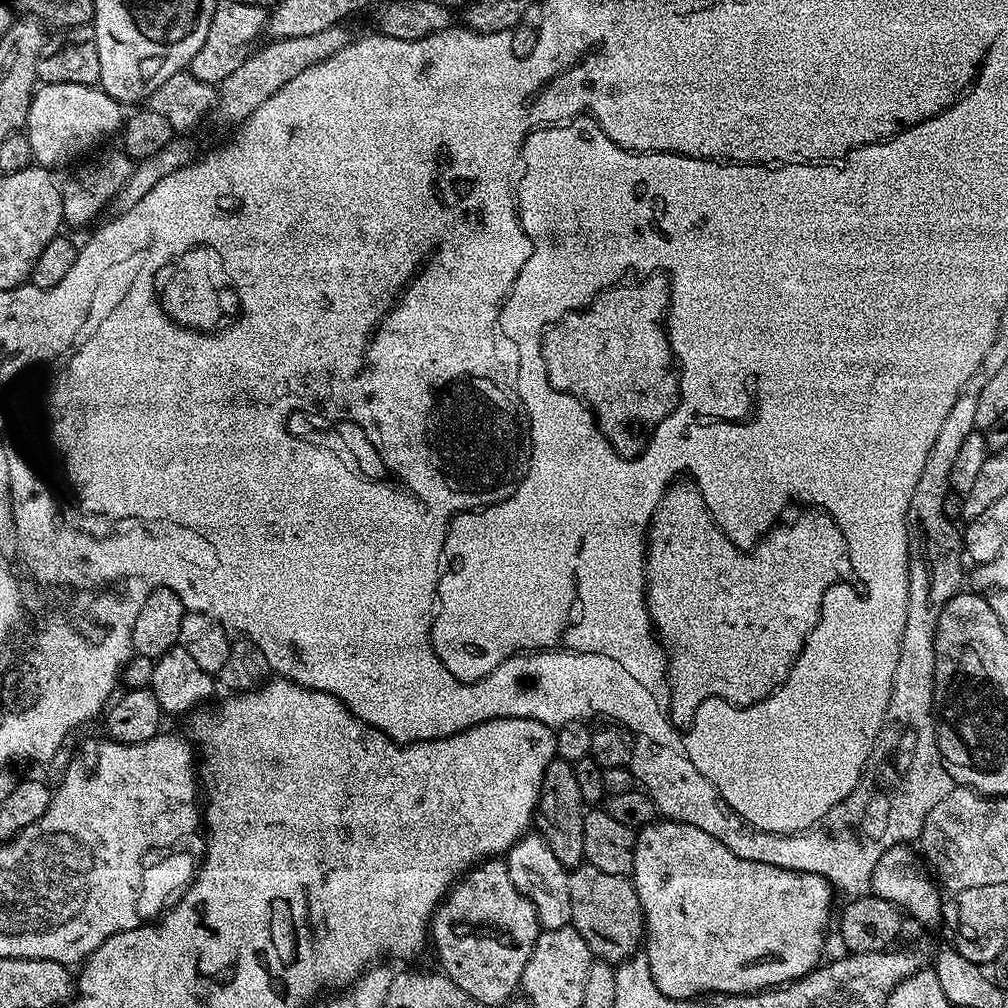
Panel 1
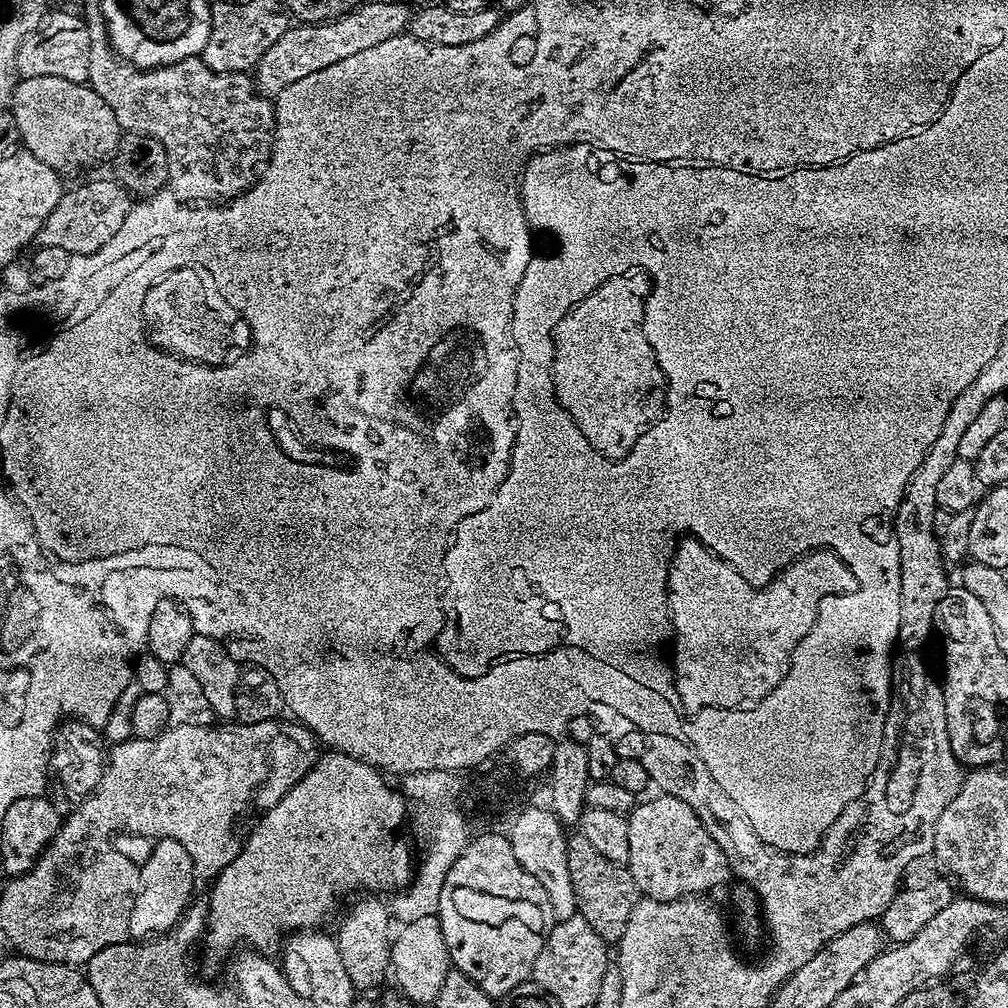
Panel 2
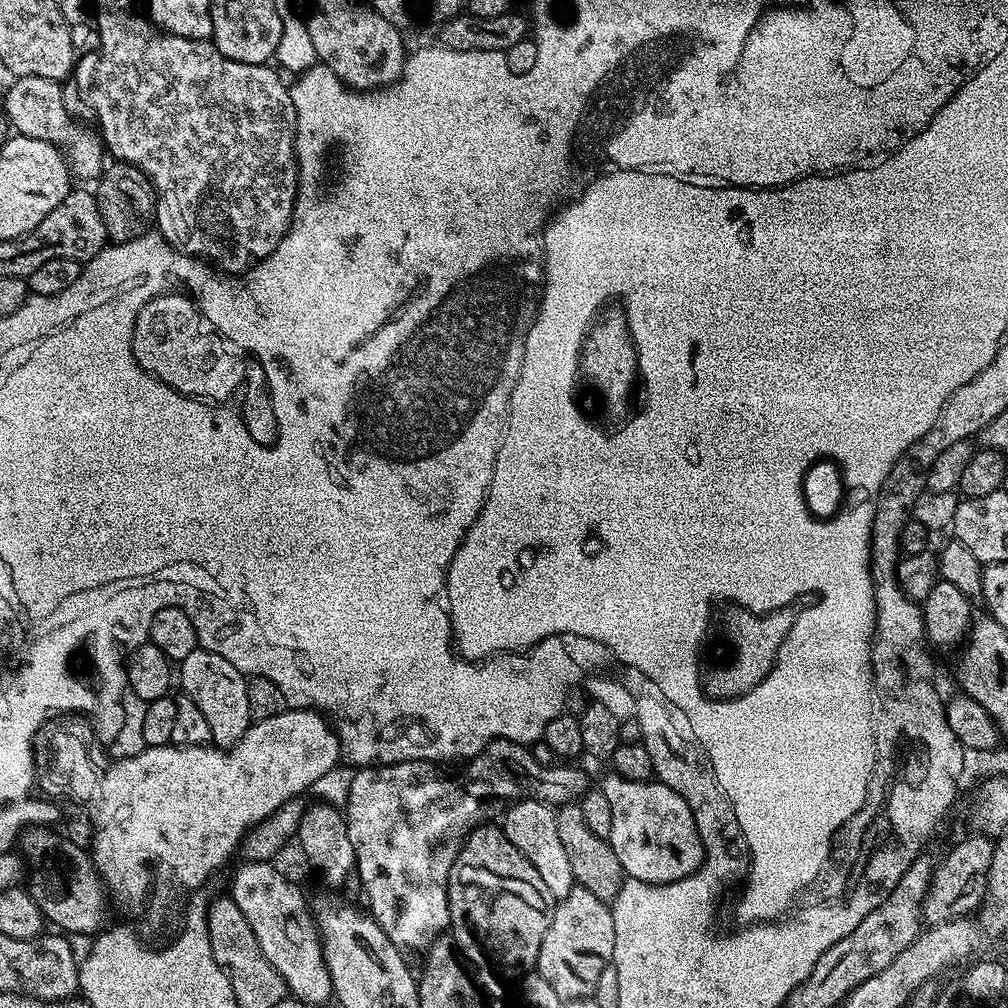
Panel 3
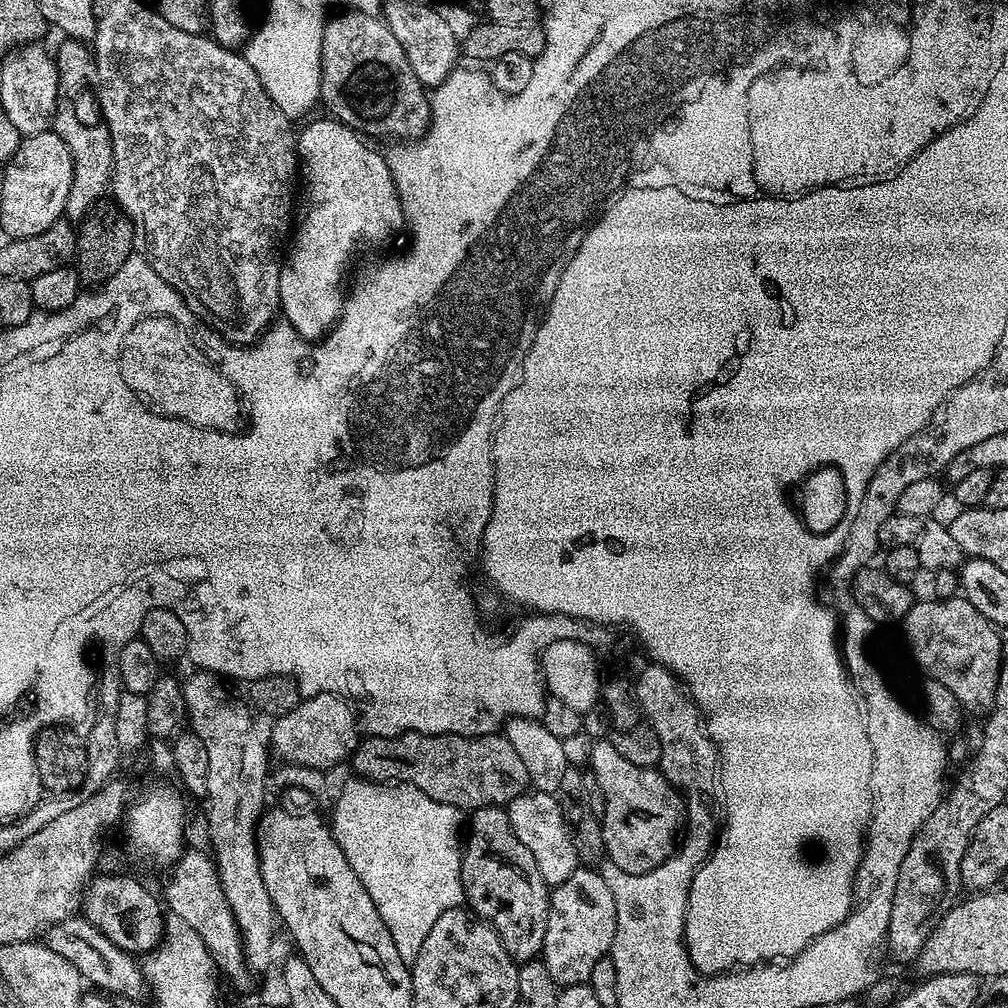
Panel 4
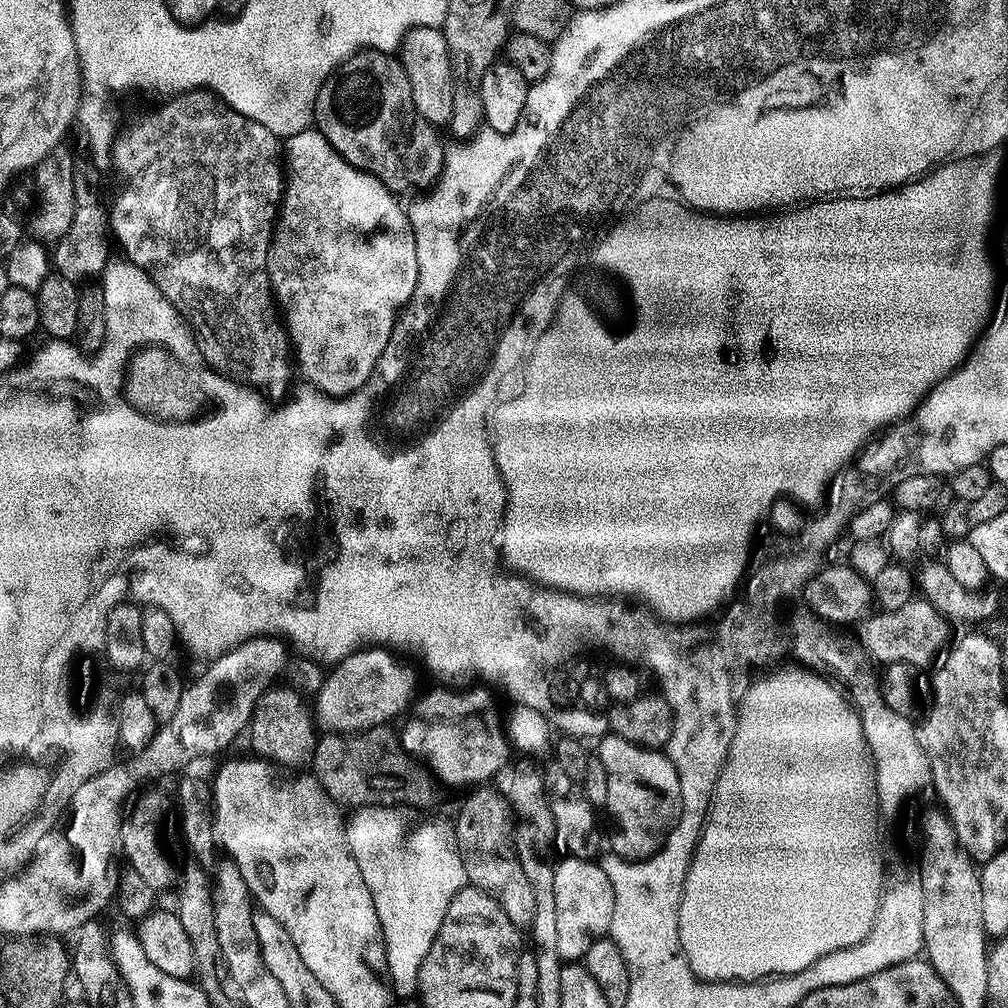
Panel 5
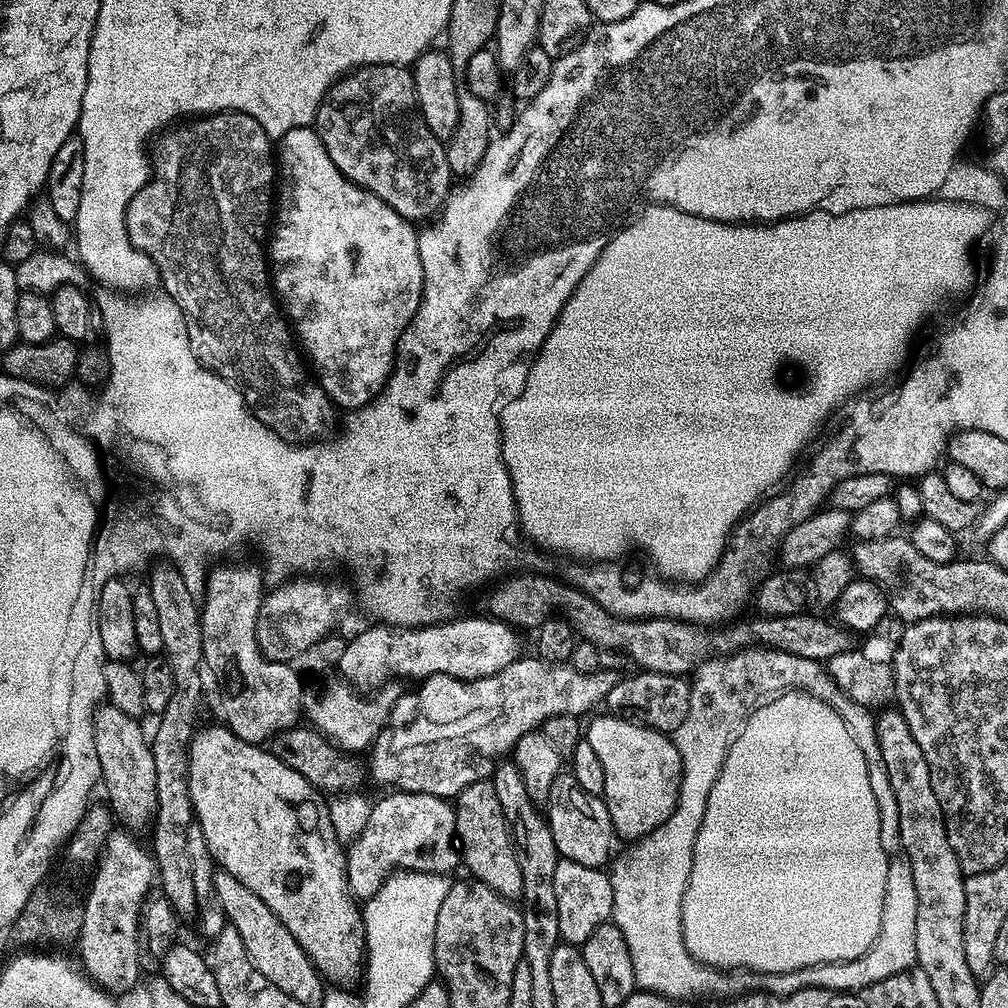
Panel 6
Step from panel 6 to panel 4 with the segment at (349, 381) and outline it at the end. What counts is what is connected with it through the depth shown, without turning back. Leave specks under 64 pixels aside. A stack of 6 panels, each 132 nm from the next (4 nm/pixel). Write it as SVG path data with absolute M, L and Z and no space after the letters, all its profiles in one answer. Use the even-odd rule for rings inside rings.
M327 119L316 120L298 132L298 164L302 169L302 184L308 187L308 209L300 220L292 253L289 256L287 253L280 269L279 311L301 338L313 342L319 341L340 319L344 275L352 255L367 244L386 243L406 224L387 159L381 153L379 156L365 137L346 127L341 120Z

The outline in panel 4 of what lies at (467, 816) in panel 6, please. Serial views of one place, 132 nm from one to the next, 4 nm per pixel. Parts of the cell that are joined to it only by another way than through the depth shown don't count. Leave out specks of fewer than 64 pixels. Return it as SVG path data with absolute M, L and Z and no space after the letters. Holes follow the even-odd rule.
M503 807L477 808L471 816L472 829L469 832L467 829L460 862L467 907L499 934L513 960L535 960L544 950L549 885L545 884L542 874L538 874L530 850L512 833Z

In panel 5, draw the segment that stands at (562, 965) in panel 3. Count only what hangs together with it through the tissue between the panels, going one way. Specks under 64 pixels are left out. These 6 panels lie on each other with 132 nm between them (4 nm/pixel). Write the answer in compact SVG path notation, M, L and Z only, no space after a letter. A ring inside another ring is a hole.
M565 855L560 865L555 865L554 897L555 897L555 931L558 933L558 954L564 962L583 961L586 950L596 940L605 939L612 931L614 918L614 886L610 886L610 878L606 878L606 870L595 859L588 860L584 856Z

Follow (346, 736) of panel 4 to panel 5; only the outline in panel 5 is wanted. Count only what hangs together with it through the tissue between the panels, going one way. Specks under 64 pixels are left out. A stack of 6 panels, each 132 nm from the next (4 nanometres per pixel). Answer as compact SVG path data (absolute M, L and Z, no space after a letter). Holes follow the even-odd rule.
M365 646L359 652L351 652L331 669L332 672L324 680L324 685L316 692L316 708L314 704L314 720L324 727L328 734L355 734L369 732L371 728L387 725L412 700L412 691L416 688L416 680L412 672L404 664L396 664L391 651L379 646Z

